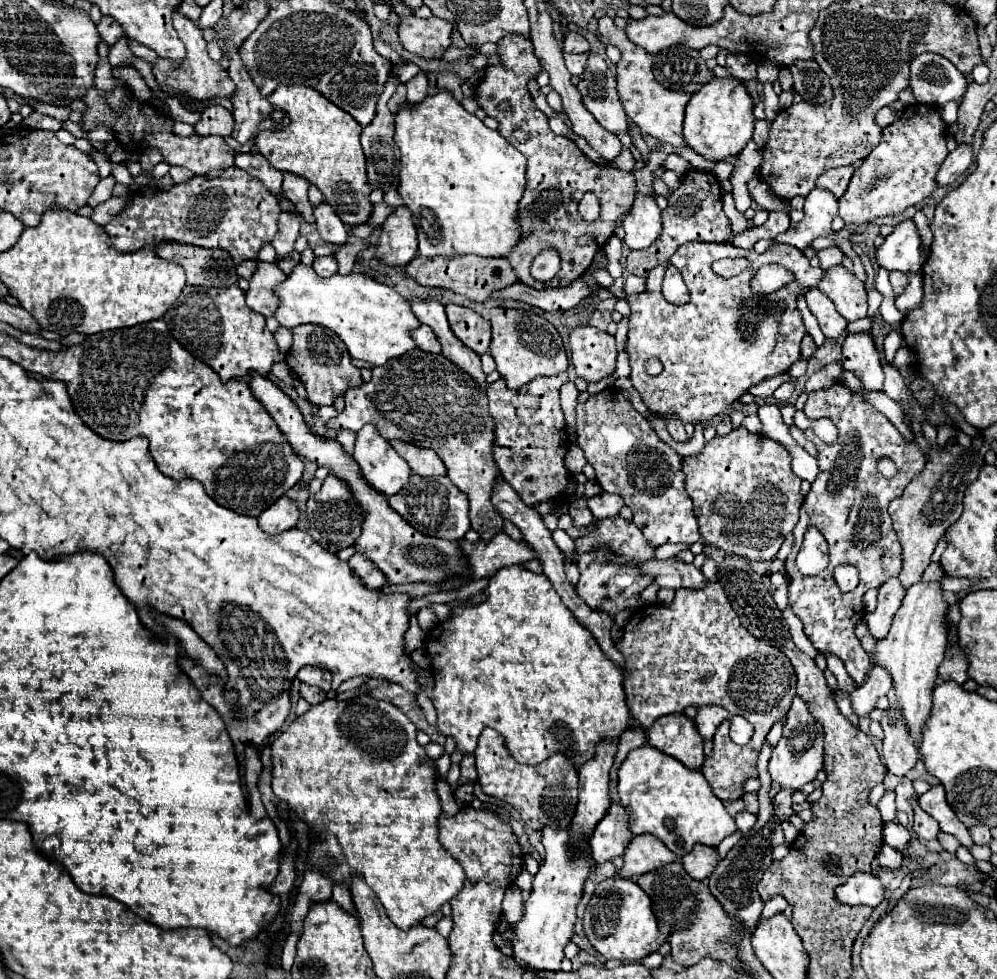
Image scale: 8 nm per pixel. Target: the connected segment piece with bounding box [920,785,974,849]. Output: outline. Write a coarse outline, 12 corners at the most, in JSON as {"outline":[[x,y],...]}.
{"outline":[[942,785],[920,795],[920,807],[968,849],[972,835],[946,803]]}

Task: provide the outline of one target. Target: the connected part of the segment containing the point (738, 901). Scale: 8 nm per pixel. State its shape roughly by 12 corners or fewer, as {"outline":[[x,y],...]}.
{"outline":[[764,743],[758,759],[760,811],[754,827],[708,877],[722,907],[754,931],[762,899],[756,883],[786,843],[770,807]]}

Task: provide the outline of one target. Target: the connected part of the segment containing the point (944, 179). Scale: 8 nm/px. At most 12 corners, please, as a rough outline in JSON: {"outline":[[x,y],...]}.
{"outline":[[958,145],[942,163],[938,185],[954,183],[972,163],[972,145]]}

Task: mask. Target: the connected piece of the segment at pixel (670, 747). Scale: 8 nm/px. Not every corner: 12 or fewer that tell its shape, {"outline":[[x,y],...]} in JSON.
{"outline":[[684,713],[658,719],[648,745],[690,769],[704,763],[702,739]]}

